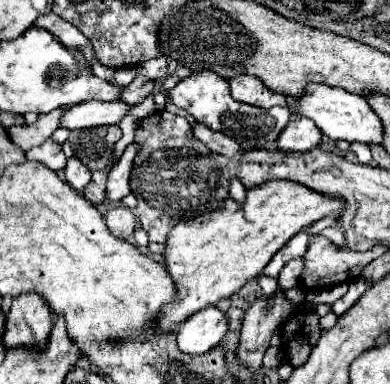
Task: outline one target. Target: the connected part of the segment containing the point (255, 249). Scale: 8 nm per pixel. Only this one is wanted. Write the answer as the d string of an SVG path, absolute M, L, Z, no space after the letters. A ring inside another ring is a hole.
M276 179L276 181L266 181L262 185L256 185L252 189L246 189L244 203L238 203L232 197L228 197L220 203L218 209L204 213L204 215L198 215L198 217L188 219L188 221L180 221L170 231L170 235L166 239L166 265L168 265L168 273L172 275L172 279L176 283L178 297L160 309L158 327L164 331L174 331L180 323L184 323L196 311L200 311L208 305L216 305L218 299L222 299L222 297L234 295L244 283L258 277L262 273L262 269L268 265L268 261L298 231L306 229L308 225L312 225L328 215L338 213L338 207L344 207L340 197L330 197L330 195L318 193L310 187L304 187L302 183Z

